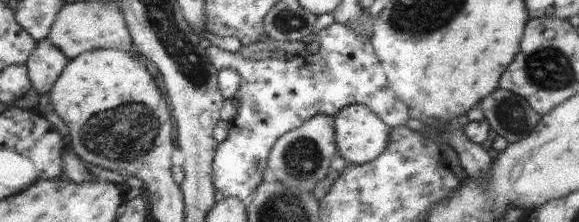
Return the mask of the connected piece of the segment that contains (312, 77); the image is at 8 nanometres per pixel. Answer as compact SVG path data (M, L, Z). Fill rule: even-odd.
M332 23L314 35L320 43L320 50L316 54L297 55L292 59L267 59L258 61L246 59L240 51L227 52L217 46L206 49L206 57L220 70L236 70L240 76L238 91L235 97L239 99L239 110L236 117L231 119L226 138L215 147L212 162L212 183L216 191L220 191L224 198L238 198L246 203L252 198L255 189L270 177L267 161L269 153L277 139L287 131L301 126L307 119L316 114L326 114L335 117L343 108L352 104L362 104L369 107L390 128L406 125L410 118L409 107L404 105L387 84L380 60L375 54L370 40L363 34L358 34L350 26Z

